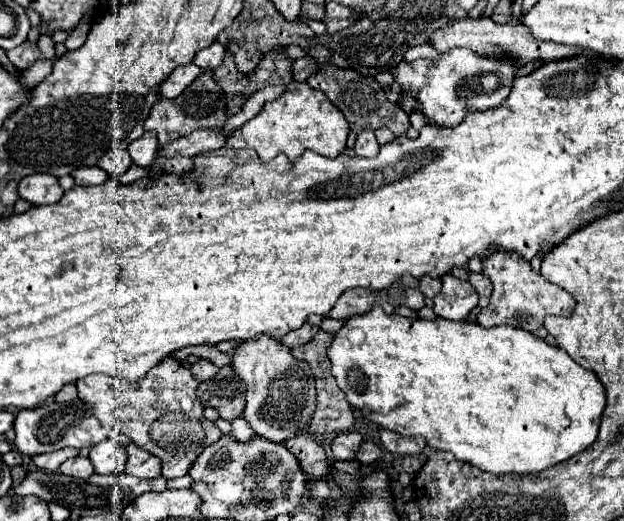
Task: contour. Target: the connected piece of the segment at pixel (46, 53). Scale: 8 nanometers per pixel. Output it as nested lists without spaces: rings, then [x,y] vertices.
[[[41,33],[39,35],[39,49],[41,49],[41,57],[45,59],[51,59],[55,55],[55,43],[53,43],[53,37],[51,33]]]

